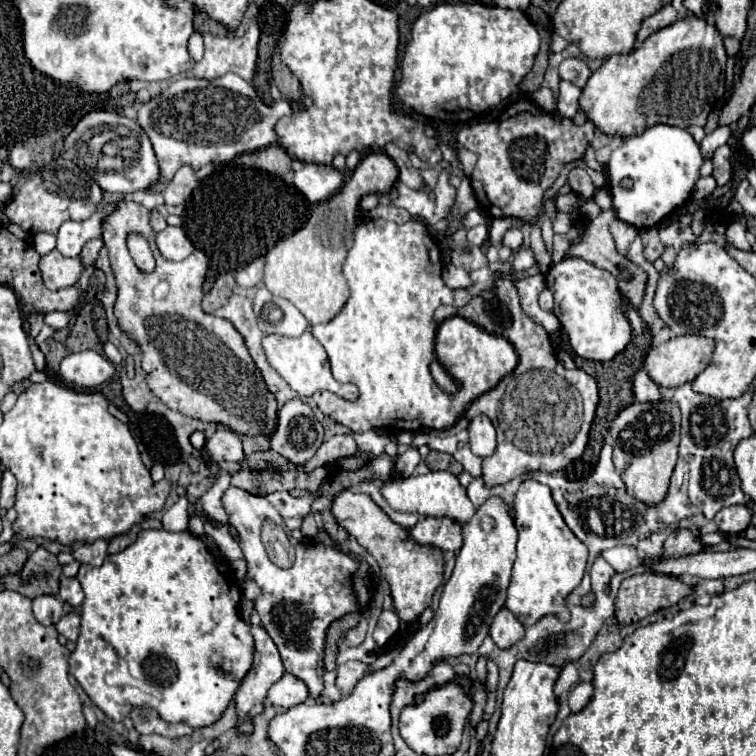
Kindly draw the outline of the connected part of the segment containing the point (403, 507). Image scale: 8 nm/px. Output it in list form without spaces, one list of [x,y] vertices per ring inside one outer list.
[[[428,472],[424,476],[410,476],[410,478],[396,478],[384,486],[382,496],[394,510],[400,512],[420,512],[426,516],[446,516],[456,520],[458,524],[468,524],[476,514],[466,490],[460,486],[458,478],[450,472]]]

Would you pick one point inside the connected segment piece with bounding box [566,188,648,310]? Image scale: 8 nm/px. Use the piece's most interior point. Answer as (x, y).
(597, 246)

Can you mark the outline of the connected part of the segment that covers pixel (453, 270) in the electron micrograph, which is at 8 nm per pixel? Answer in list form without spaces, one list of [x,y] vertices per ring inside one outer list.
[[[448,264],[442,272],[442,276],[446,278],[446,286],[448,288],[470,288],[472,286],[472,280],[470,280],[470,274],[464,270],[464,268],[458,268],[458,266],[452,266]]]

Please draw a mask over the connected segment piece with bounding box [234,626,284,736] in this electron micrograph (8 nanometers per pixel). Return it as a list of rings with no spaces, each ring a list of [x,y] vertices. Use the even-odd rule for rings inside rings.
[[[250,626],[250,634],[254,638],[254,662],[252,668],[248,670],[248,674],[244,676],[240,688],[234,694],[234,704],[236,704],[236,716],[238,716],[238,724],[236,724],[236,732],[240,736],[250,736],[254,732],[254,722],[252,718],[256,718],[258,714],[264,712],[264,698],[270,690],[270,686],[274,682],[278,682],[284,676],[284,666],[278,654],[278,648],[274,646],[272,638],[268,636],[268,632],[264,632],[262,626]]]

